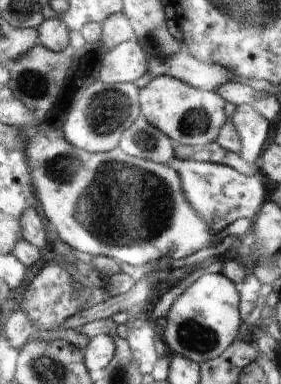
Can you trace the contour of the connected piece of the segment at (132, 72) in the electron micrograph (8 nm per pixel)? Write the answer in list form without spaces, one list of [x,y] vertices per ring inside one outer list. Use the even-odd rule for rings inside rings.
[[[125,41],[109,53],[109,63],[103,69],[101,79],[111,81],[137,82],[147,73],[147,57],[135,41]]]

